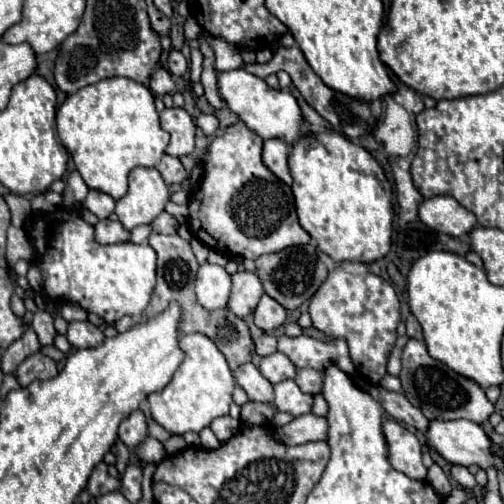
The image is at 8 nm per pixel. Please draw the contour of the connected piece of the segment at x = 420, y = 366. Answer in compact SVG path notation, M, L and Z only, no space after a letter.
M410 339L410 343L404 349L400 377L408 401L412 401L412 405L416 405L428 419L442 419L442 421L468 419L474 423L484 423L494 413L494 405L488 401L484 389L476 381L466 379L464 375L448 369L442 361L432 359L428 355L424 341Z

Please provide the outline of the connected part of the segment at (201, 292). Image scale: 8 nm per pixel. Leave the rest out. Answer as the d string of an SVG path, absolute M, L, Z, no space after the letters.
M202 265L196 275L196 295L198 303L208 311L224 309L230 299L232 281L224 267L220 265Z

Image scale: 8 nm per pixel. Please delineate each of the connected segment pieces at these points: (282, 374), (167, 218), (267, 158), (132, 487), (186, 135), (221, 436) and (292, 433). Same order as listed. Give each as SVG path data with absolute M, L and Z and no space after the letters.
M276 351L276 353L260 359L260 373L272 385L276 385L284 379L294 379L296 377L296 367L292 365L292 361L288 361L288 357L284 357L284 353Z
M162 213L160 217L156 217L154 221L152 221L152 229L156 231L156 233L174 233L176 229L178 229L178 223L176 223L176 219L170 215L170 213Z
M266 139L264 141L264 151L262 151L264 165L278 179L282 179L286 185L292 185L292 177L290 177L290 169L288 169L288 155L290 155L290 149L284 141L280 141L280 139Z
M130 465L128 469L126 469L126 473L122 475L122 479L120 479L120 493L128 499L128 501L132 501L132 503L136 503L140 497L142 497L142 487L140 487L140 483L142 483L142 469L140 467L136 467L136 465Z
M182 107L164 109L160 113L160 125L170 133L170 143L166 147L168 155L182 157L194 151L194 121Z
M218 417L218 419L214 419L212 423L210 423L210 429L212 429L212 433L218 437L218 441L222 441L222 443L226 443L228 439L232 439L238 431L240 431L240 423L236 421L236 419L232 419L232 417Z
M300 415L292 419L288 425L276 429L276 437L286 445L300 445L308 441L324 441L328 433L326 417L318 415Z

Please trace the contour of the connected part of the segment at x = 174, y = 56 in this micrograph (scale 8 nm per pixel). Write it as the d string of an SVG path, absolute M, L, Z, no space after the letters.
M170 51L170 57L168 57L168 69L172 75L176 77L182 77L186 75L188 71L188 61L184 59L184 55L180 51Z

